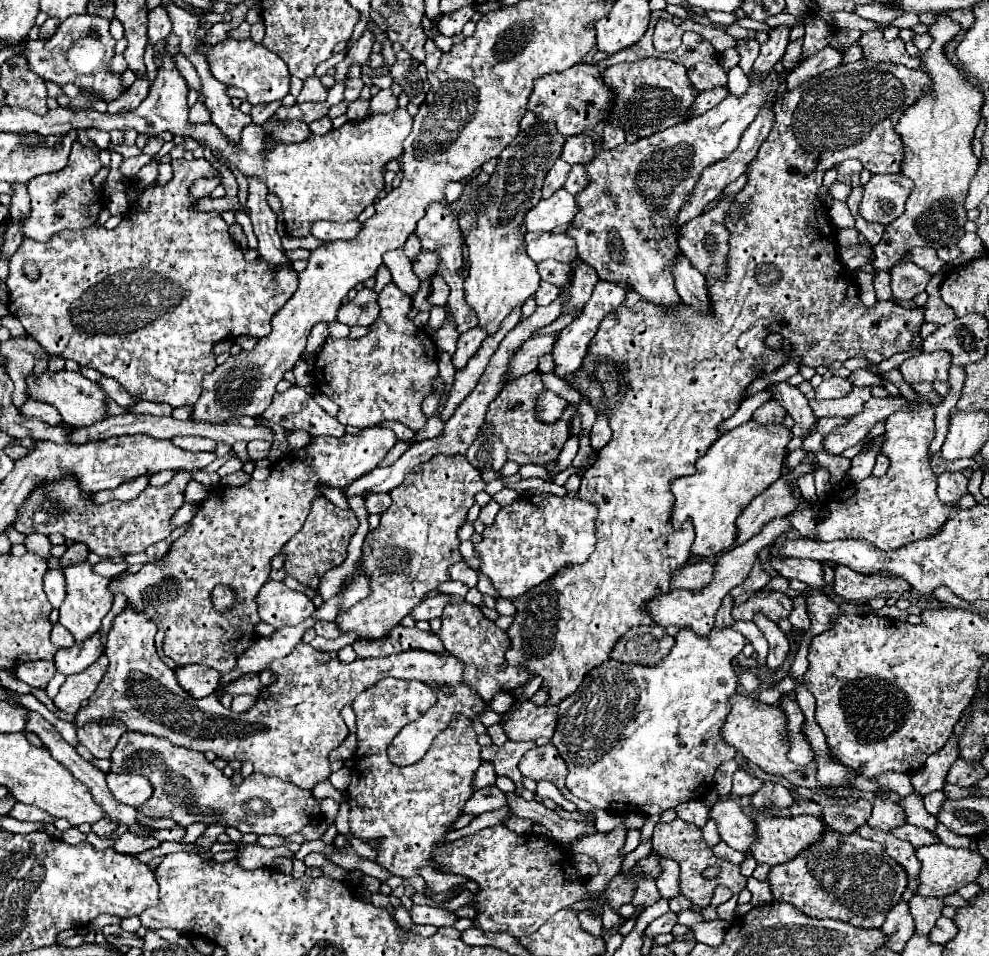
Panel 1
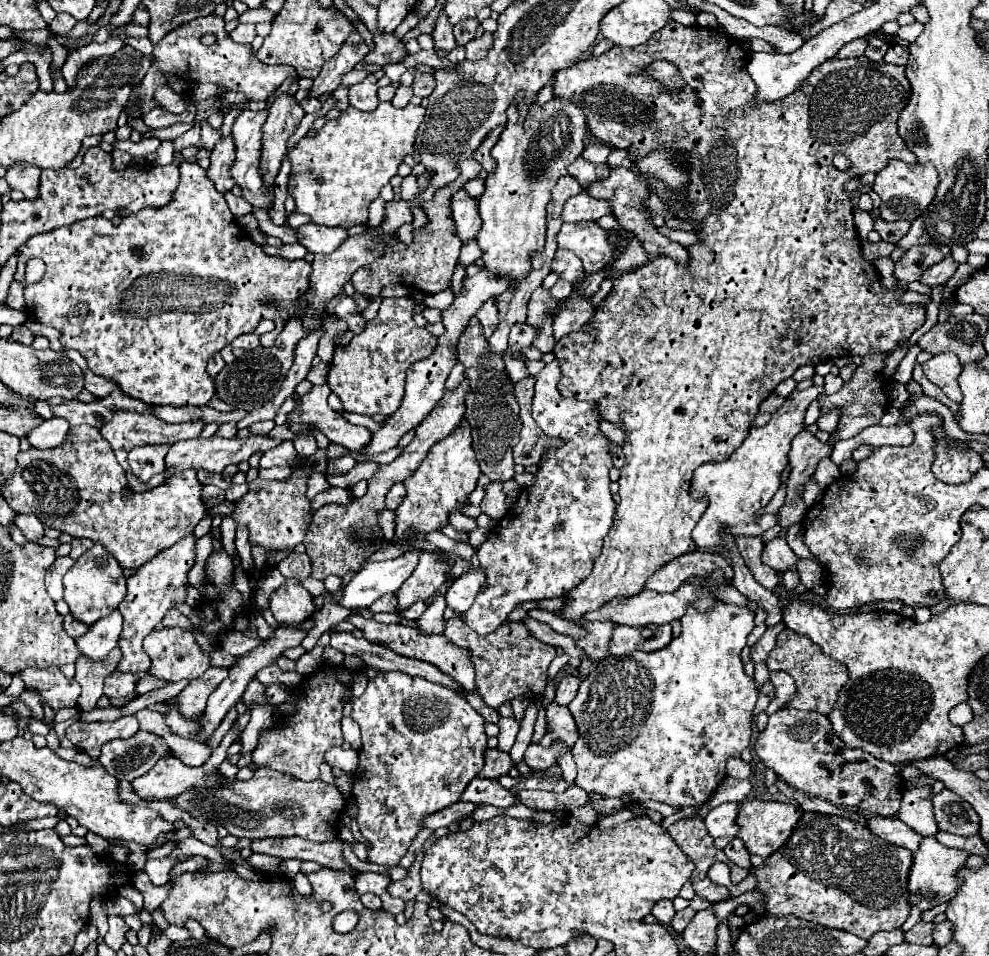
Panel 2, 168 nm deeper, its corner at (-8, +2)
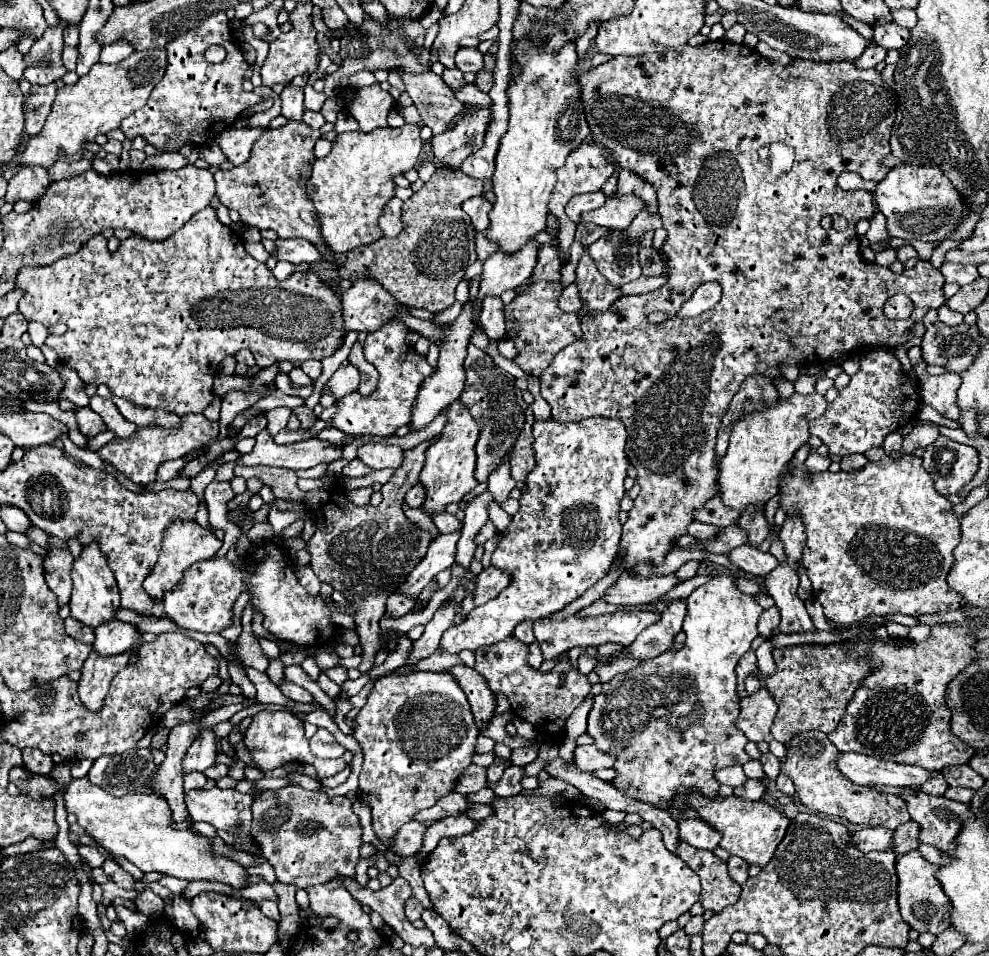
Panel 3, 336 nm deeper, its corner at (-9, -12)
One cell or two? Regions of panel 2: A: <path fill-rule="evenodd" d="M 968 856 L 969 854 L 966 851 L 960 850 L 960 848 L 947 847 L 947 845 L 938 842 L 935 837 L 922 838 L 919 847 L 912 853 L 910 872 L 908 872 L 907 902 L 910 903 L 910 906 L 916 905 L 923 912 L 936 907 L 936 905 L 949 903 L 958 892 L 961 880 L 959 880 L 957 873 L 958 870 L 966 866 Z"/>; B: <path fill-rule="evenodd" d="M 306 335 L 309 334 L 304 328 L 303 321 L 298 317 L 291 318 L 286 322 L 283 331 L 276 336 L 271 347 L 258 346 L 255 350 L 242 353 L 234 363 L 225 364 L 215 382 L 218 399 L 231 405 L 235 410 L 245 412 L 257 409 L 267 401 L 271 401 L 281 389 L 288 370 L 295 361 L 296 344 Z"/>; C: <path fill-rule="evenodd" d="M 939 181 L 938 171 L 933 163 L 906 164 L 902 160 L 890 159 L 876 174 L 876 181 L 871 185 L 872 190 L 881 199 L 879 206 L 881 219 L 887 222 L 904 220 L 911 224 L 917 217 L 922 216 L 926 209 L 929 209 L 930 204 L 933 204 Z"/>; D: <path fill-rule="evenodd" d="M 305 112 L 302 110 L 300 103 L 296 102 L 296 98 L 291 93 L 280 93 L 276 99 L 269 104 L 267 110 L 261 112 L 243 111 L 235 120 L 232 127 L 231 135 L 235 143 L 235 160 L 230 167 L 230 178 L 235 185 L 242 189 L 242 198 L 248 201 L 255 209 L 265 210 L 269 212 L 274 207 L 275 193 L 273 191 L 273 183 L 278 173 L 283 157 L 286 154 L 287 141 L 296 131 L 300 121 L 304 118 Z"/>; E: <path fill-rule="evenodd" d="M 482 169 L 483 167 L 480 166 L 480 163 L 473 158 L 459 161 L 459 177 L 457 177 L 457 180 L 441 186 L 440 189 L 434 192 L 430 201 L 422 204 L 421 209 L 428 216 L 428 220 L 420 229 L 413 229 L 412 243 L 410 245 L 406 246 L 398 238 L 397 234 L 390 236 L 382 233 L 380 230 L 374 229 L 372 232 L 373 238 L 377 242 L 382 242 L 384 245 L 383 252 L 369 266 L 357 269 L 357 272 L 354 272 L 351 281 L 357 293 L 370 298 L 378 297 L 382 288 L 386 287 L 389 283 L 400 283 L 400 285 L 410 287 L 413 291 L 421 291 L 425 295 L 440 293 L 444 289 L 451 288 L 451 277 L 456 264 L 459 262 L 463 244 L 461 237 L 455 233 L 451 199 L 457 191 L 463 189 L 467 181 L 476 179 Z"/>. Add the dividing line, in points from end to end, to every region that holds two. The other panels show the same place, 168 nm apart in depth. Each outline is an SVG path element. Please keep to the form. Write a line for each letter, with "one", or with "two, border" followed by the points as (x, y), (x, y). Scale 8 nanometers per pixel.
A: one
B: one
C: one
D: two, border (267, 109), (268, 113), (265, 123), (261, 128), (260, 167), (264, 178), (272, 185)
E: one

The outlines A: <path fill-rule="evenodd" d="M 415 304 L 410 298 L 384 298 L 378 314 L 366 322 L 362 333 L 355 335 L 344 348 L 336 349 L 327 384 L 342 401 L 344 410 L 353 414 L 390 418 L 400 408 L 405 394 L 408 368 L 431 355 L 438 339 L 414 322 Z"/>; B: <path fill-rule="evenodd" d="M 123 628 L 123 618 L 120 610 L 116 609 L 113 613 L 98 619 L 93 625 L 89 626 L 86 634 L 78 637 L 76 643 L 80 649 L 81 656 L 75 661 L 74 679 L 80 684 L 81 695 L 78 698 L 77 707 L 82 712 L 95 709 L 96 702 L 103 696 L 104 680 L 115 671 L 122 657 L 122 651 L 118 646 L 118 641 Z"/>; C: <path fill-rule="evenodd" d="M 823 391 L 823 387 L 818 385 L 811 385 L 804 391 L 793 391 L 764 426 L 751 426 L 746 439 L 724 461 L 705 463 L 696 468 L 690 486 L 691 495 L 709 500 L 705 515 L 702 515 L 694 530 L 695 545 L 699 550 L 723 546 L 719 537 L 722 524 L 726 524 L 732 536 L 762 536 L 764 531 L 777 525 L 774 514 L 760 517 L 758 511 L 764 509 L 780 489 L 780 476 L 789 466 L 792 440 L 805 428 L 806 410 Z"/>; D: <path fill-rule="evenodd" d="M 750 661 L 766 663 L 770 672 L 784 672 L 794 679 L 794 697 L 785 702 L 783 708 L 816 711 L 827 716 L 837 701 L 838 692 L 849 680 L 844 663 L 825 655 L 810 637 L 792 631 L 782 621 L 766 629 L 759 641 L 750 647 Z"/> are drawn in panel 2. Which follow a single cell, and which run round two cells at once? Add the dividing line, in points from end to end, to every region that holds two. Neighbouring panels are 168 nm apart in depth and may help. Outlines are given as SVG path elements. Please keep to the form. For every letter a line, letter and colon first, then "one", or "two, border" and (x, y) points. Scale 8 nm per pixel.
A: one
B: two, border (117, 646), (102, 658), (93, 659), (85, 655), (81, 656)
C: one
D: two, border (786, 628), (776, 636), (774, 645), (767, 654), (765, 662)

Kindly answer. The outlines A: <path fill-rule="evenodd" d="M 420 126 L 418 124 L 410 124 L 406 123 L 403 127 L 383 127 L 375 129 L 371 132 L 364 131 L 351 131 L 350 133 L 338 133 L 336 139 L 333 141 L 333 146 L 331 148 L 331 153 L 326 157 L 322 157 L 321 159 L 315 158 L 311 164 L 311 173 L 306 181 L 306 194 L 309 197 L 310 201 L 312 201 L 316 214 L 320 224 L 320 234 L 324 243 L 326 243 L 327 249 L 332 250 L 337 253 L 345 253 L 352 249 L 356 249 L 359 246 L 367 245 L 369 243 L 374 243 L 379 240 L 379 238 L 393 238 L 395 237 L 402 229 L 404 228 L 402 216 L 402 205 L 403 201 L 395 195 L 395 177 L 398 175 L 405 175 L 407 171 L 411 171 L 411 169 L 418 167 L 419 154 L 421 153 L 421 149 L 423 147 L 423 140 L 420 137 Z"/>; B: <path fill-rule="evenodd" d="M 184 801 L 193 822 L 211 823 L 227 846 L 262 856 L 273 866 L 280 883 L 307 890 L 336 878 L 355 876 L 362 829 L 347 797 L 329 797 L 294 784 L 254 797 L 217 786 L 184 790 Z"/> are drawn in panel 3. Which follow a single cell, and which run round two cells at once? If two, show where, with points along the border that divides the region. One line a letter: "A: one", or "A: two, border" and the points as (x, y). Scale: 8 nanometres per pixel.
A: two, border (393, 195), (386, 202), (378, 216), (377, 226), (382, 237)
B: two, border (254, 797), (250, 804), (250, 834), (253, 843), (262, 855)

